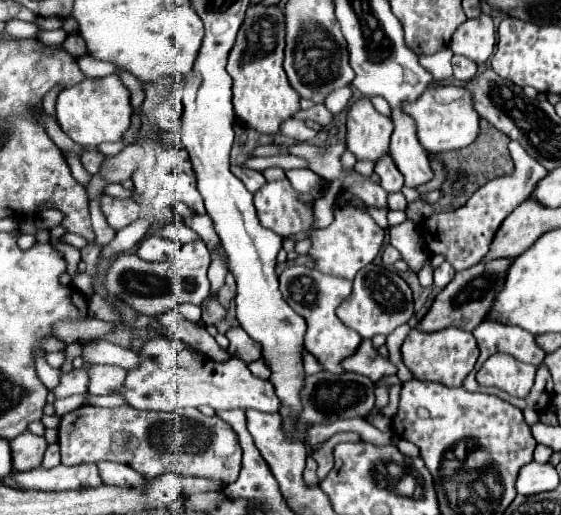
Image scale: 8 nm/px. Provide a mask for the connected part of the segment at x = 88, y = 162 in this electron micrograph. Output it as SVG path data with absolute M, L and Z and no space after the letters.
M88 149L82 151L82 155L80 155L80 161L82 161L84 169L86 169L90 175L96 175L96 173L98 173L102 159L104 159L102 153L98 153L98 151L88 151Z

